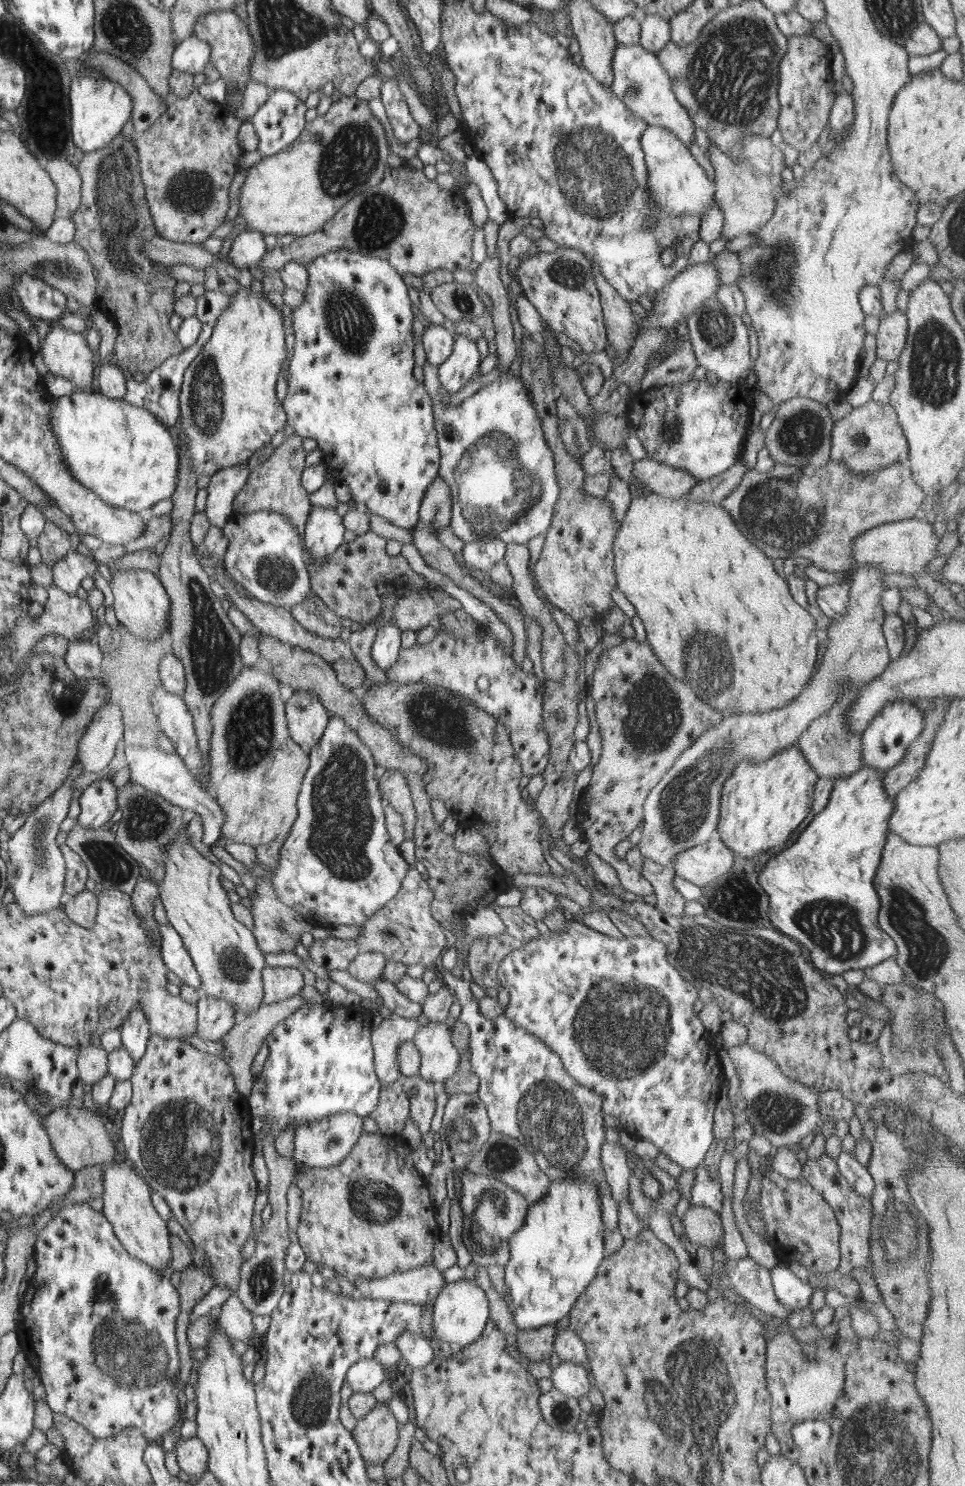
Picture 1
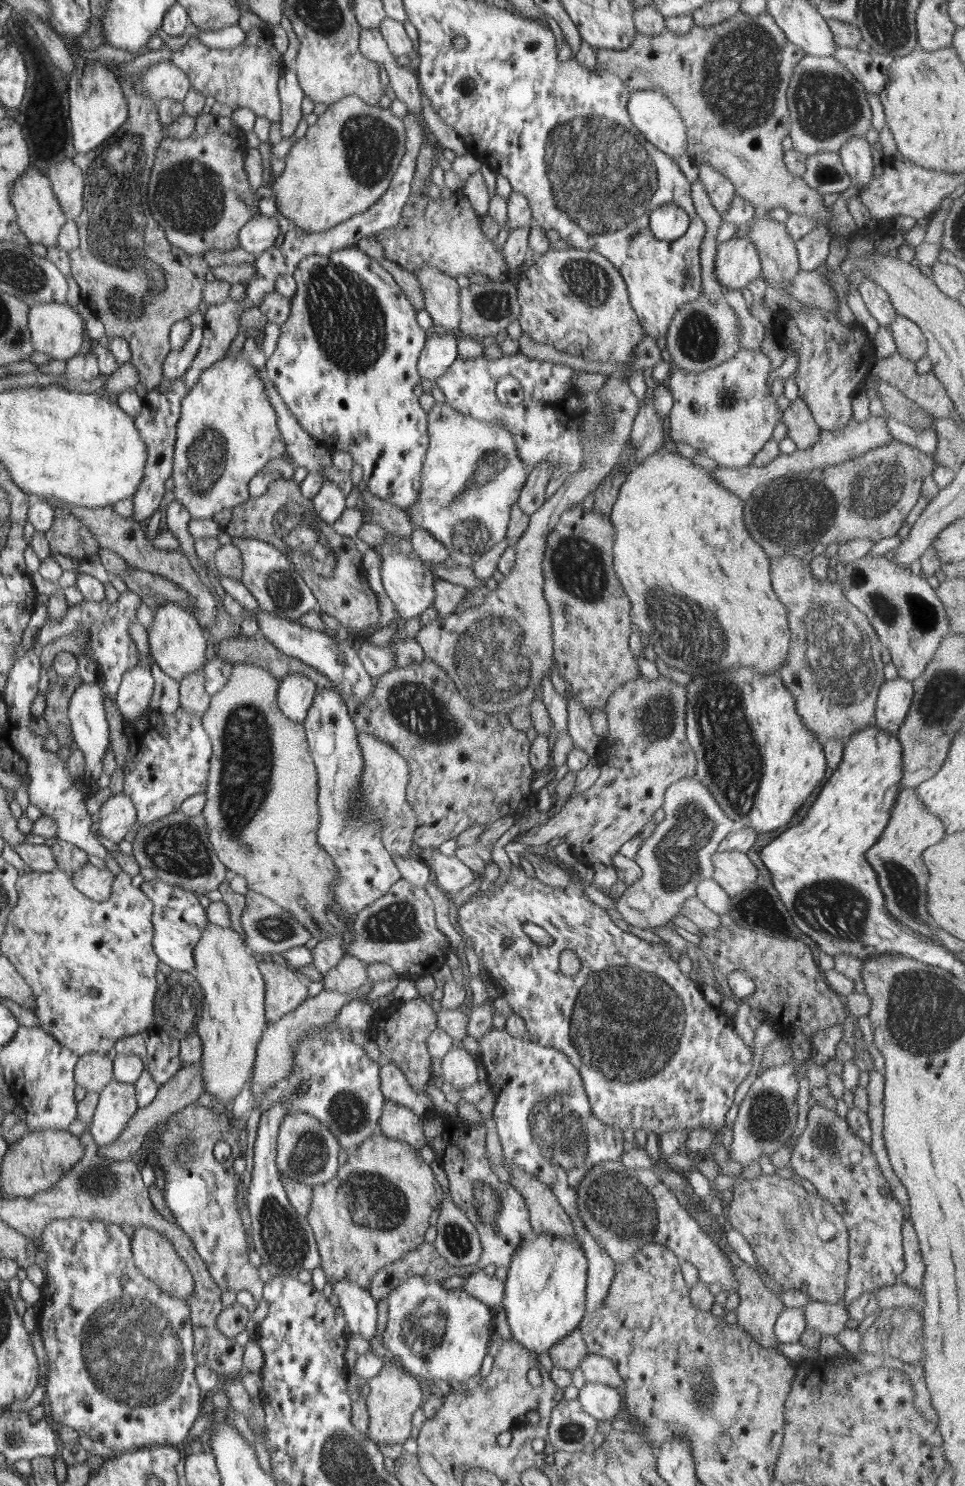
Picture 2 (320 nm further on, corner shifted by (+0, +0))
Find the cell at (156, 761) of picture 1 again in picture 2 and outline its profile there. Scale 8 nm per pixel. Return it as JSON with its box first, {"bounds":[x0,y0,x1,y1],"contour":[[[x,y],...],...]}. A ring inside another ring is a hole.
{"bounds":[69,681,110,779],"contour":[[[80,681],[69,702],[69,719],[73,728],[73,742],[75,747],[83,752],[84,769],[87,777],[98,779],[102,774],[102,758],[110,746],[110,732],[106,710],[102,704],[102,692],[98,682],[88,683]]]}

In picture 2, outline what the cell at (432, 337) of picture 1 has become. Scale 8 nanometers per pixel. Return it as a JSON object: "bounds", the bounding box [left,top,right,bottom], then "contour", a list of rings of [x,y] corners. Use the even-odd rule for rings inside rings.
{"bounds":[417,331,458,383],"contour":[[[441,331],[425,340],[417,362],[417,371],[421,378],[434,383],[448,370],[457,359],[457,340],[458,335],[443,334]]]}

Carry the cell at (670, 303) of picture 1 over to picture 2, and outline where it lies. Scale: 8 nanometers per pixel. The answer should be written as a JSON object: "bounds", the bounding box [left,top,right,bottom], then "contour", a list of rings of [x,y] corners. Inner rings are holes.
{"bounds":[715,237,761,291],"contour":[[[746,237],[731,238],[717,245],[717,257],[715,260],[716,280],[722,289],[741,291],[748,282],[761,276],[761,260],[755,244]]]}

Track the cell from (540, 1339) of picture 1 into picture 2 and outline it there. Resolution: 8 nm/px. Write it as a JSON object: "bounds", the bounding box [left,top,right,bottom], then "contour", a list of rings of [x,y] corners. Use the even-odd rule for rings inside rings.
{"bounds":[549,1328,589,1371],"contour":[[[580,1328],[573,1330],[566,1338],[549,1350],[553,1366],[573,1371],[580,1366],[581,1360],[589,1353]]]}

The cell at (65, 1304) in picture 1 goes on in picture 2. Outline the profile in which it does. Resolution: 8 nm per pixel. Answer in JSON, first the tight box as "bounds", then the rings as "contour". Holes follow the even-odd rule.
{"bounds":[37,1217,209,1453],"contour":[[[82,1217],[56,1219],[49,1223],[45,1232],[42,1232],[41,1241],[47,1256],[45,1263],[48,1275],[46,1270],[45,1282],[41,1287],[42,1310],[37,1320],[50,1366],[45,1392],[46,1400],[50,1404],[51,1423],[56,1427],[70,1426],[80,1435],[88,1435],[96,1441],[101,1441],[106,1448],[116,1453],[137,1451],[154,1444],[166,1445],[166,1436],[169,1446],[186,1448],[191,1442],[190,1432],[194,1432],[194,1424],[202,1420],[202,1406],[209,1396],[207,1392],[202,1391],[201,1384],[196,1380],[198,1361],[194,1348],[193,1309],[185,1300],[171,1296],[162,1288],[158,1288],[154,1280],[147,1278],[141,1269],[134,1266],[135,1258],[132,1258],[130,1252],[130,1238],[120,1226],[114,1226],[114,1223],[106,1224],[102,1220],[86,1220]]]}

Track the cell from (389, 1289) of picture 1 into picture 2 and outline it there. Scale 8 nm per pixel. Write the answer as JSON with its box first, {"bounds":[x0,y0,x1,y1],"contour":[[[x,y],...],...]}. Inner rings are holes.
{"bounds":[461,1270,505,1308],"contour":[[[480,1270],[465,1279],[467,1281],[464,1283],[464,1287],[461,1288],[470,1296],[485,1302],[491,1308],[503,1304],[505,1286],[494,1276],[491,1277]]]}

